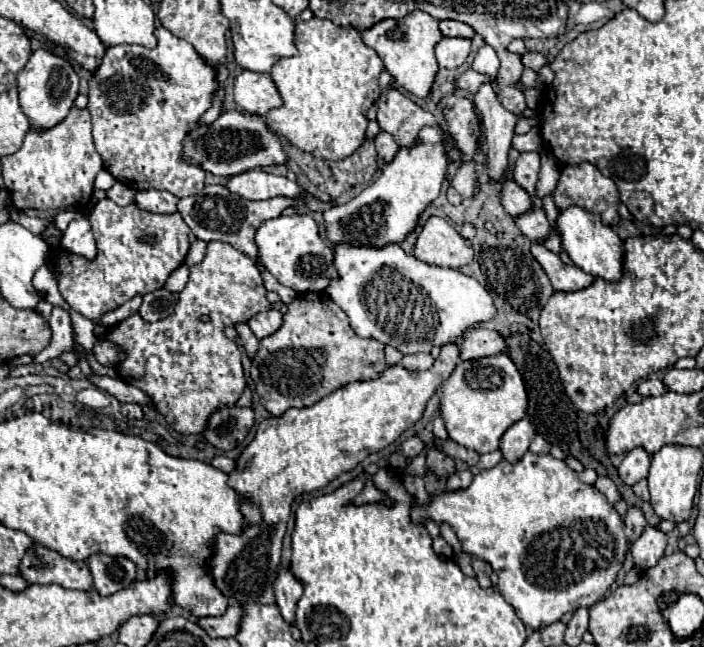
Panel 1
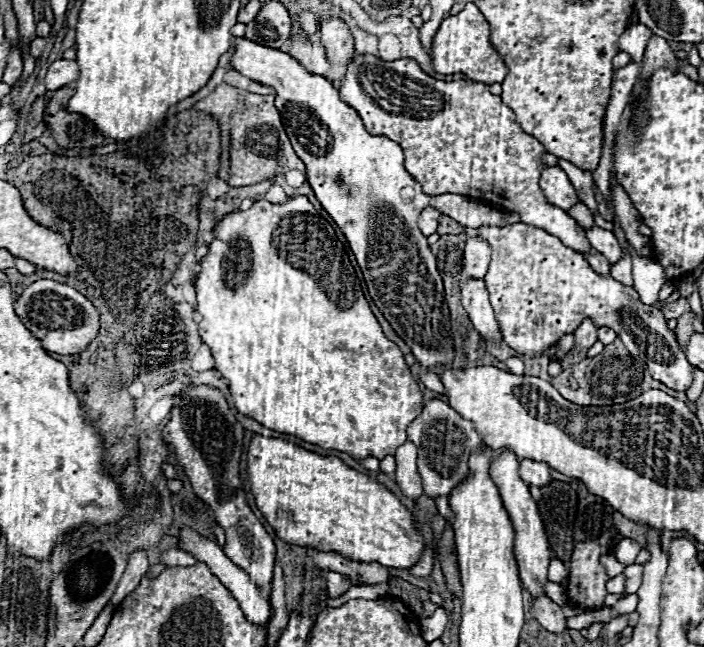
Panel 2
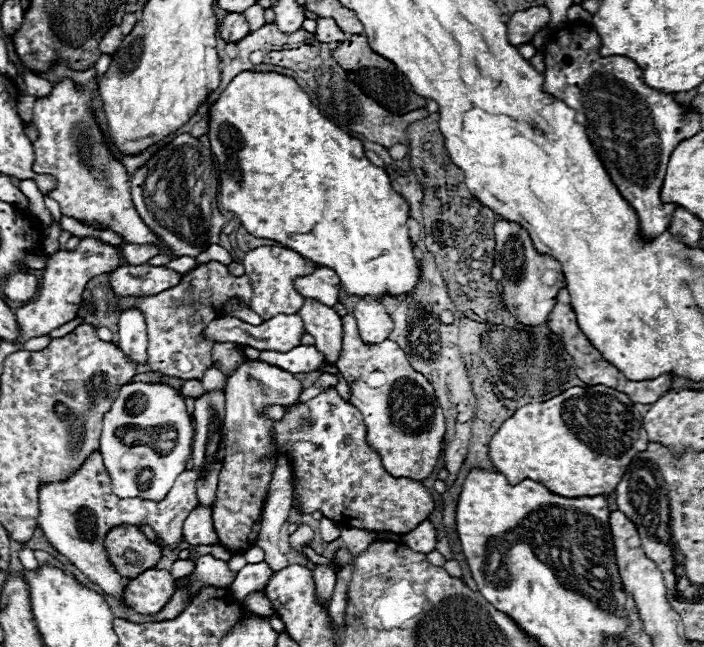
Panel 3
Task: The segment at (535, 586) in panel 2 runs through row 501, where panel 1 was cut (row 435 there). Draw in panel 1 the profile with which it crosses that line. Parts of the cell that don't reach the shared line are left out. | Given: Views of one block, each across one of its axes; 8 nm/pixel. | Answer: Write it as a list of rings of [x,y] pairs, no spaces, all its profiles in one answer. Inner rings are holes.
[[[528,418],[512,424],[500,440],[500,452],[502,452],[504,460],[508,460],[510,464],[518,462],[524,456],[524,452],[528,450],[532,438],[534,438],[534,428],[528,422]]]

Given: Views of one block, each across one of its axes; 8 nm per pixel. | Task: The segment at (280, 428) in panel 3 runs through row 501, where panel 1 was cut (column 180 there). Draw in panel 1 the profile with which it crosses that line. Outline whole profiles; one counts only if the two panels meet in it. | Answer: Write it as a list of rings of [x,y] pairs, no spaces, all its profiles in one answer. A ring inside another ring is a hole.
[[[210,242],[206,256],[200,264],[190,268],[190,280],[186,288],[180,292],[176,310],[154,324],[142,320],[140,314],[132,314],[130,318],[118,322],[100,336],[116,344],[126,358],[116,364],[118,378],[126,384],[138,386],[144,394],[148,394],[152,406],[166,418],[166,422],[180,434],[200,434],[206,428],[206,420],[220,406],[232,406],[240,398],[246,380],[242,372],[242,352],[236,342],[228,340],[224,334],[226,326],[236,326],[248,322],[254,314],[270,310],[272,304],[266,298],[266,288],[262,276],[252,258],[246,258],[240,250],[234,250],[224,242]],[[202,316],[210,316],[210,322],[202,322]]]

